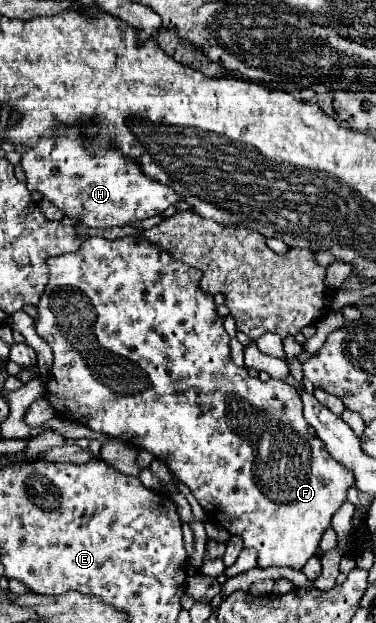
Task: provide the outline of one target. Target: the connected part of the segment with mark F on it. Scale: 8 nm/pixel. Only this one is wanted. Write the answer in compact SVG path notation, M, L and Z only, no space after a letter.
M125 236L119 240L89 238L81 244L77 252L51 256L47 260L47 270L49 270L49 280L37 304L39 318L35 330L53 350L53 368L51 368L51 380L47 382L45 398L55 408L57 416L79 422L111 438L119 438L163 460L173 472L173 476L191 490L191 494L203 506L207 518L215 518L211 522L223 526L229 534L241 536L245 548L257 550L259 568L287 566L293 570L301 570L307 564L307 560L317 552L321 536L329 528L333 514L345 502L347 490L355 486L355 480L353 474L343 464L339 464L329 456L325 444L321 444L317 436L309 434L309 426L301 412L303 404L295 386L289 386L287 382L281 380L261 382L259 378L249 376L247 368L239 368L233 364L229 356L229 334L223 328L223 318L215 310L217 306L213 304L213 296L209 296L199 288L201 270L173 260L169 252L163 252L145 240L137 240L135 236Z

